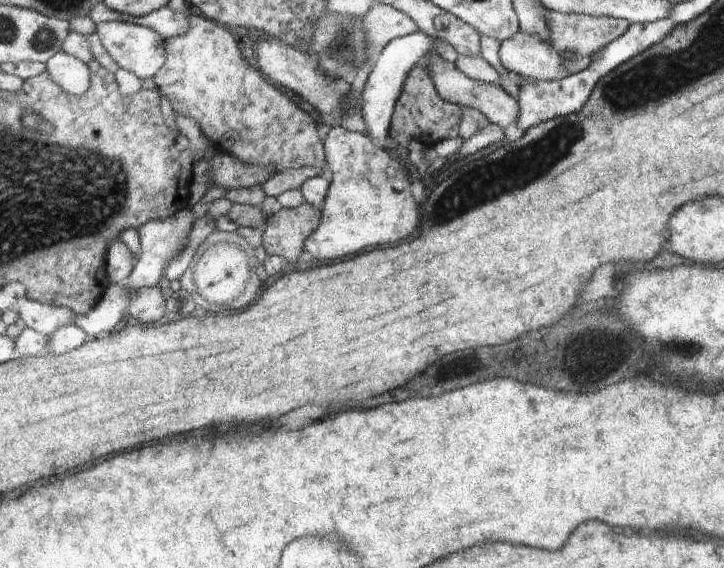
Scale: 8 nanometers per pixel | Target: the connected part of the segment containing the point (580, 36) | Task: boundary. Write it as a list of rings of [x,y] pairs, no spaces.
[[[546,12],[553,48],[565,55],[584,57],[621,36],[630,22],[613,17]]]

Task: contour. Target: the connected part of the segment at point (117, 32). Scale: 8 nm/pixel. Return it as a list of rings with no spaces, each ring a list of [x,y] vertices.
[[[109,21],[98,26],[97,34],[101,37],[107,52],[115,59],[121,69],[132,72],[142,81],[154,79],[166,63],[166,40],[154,30],[143,25]]]

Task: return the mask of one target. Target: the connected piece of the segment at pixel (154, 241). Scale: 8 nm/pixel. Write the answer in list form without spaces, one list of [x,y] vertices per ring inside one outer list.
[[[191,205],[189,208],[180,210],[176,215],[165,220],[149,220],[147,224],[137,228],[139,238],[141,238],[141,256],[136,260],[133,272],[131,272],[131,276],[124,284],[130,288],[130,294],[143,287],[156,287],[159,281],[165,278],[164,274],[170,261],[177,259],[188,246],[195,223],[196,216],[193,205]]]

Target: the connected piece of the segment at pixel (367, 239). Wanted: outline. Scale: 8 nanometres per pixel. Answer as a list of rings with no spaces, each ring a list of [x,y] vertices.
[[[333,127],[325,139],[326,160],[331,179],[330,189],[324,206],[321,208],[322,219],[320,227],[312,234],[306,243],[306,250],[319,260],[337,260],[353,256],[365,248],[395,244],[413,236],[419,228],[419,204],[411,194],[413,180],[407,175],[406,164],[401,153],[385,150],[377,146],[371,136],[363,136],[355,131],[349,132],[341,127]]]

